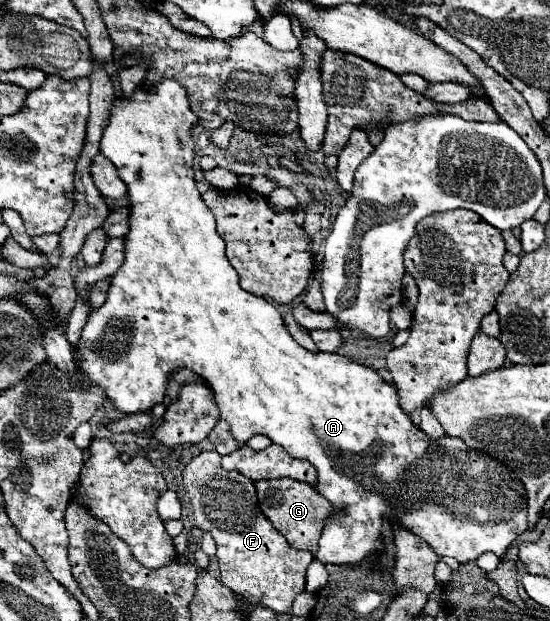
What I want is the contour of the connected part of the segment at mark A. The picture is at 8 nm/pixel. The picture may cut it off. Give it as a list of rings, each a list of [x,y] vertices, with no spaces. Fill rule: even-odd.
[[[162,79],[160,83],[150,85],[150,87],[142,85],[134,91],[132,99],[116,99],[114,101],[110,123],[104,129],[104,135],[100,141],[100,153],[104,157],[108,157],[118,167],[120,177],[128,185],[132,227],[130,227],[130,233],[126,235],[126,259],[110,283],[104,305],[100,309],[92,309],[88,313],[88,321],[82,329],[82,337],[80,337],[78,347],[76,347],[78,357],[80,357],[78,369],[84,371],[86,377],[90,379],[90,383],[100,387],[106,393],[106,399],[118,411],[122,411],[126,415],[140,413],[140,411],[152,411],[154,405],[158,405],[166,399],[166,387],[170,381],[170,373],[174,373],[182,367],[188,367],[192,371],[196,369],[196,375],[200,375],[214,389],[220,417],[230,423],[230,433],[234,435],[238,445],[246,445],[248,439],[254,435],[266,435],[272,443],[282,445],[292,457],[308,459],[314,465],[314,469],[318,471],[316,491],[332,503],[332,515],[324,523],[322,537],[320,537],[318,551],[316,551],[316,559],[320,563],[332,563],[332,565],[354,565],[354,563],[364,563],[364,561],[376,563],[378,555],[382,553],[382,521],[384,519],[388,519],[390,523],[396,523],[398,527],[404,527],[410,533],[414,531],[414,535],[420,537],[422,541],[426,541],[438,557],[450,555],[458,563],[474,561],[474,559],[478,559],[480,553],[486,553],[486,551],[490,551],[494,555],[506,553],[506,549],[512,545],[512,541],[528,529],[526,489],[514,477],[514,473],[510,469],[506,469],[504,465],[496,467],[496,471],[492,471],[492,457],[478,451],[478,449],[470,449],[458,437],[450,437],[450,435],[444,435],[440,439],[428,437],[424,431],[420,431],[420,427],[414,425],[410,415],[402,411],[400,395],[398,395],[398,389],[394,383],[384,381],[376,369],[366,367],[366,365],[358,365],[346,357],[340,357],[338,353],[322,353],[322,351],[312,353],[308,349],[302,349],[302,345],[298,345],[294,341],[294,337],[288,333],[278,309],[266,297],[258,297],[254,293],[250,295],[250,291],[244,291],[238,285],[238,273],[234,271],[234,267],[228,263],[228,257],[226,257],[226,243],[216,233],[214,215],[206,207],[206,203],[202,201],[202,195],[196,189],[194,169],[192,169],[194,139],[190,133],[190,129],[196,121],[198,121],[198,117],[192,113],[190,105],[186,101],[186,89],[182,85],[178,85],[174,79]]]

